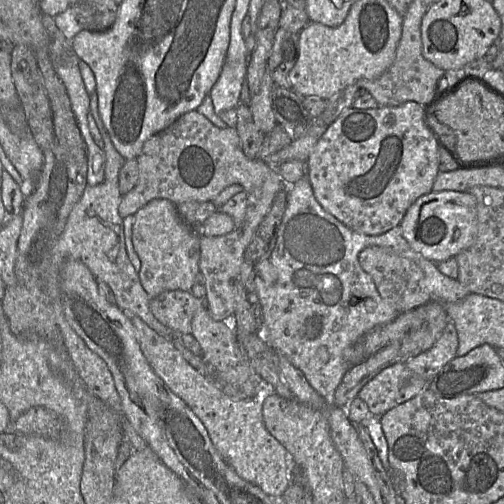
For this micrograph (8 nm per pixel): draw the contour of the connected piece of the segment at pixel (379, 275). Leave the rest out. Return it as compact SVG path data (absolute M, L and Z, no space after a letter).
M370 246L359 253L358 261L362 269L372 277L381 298L398 313L410 311L432 300L425 287L423 270L412 260L389 248Z

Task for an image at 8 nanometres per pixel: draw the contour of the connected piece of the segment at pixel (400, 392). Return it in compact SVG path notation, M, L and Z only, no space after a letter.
M405 362L383 368L358 392L372 416L382 416L393 407L413 398L427 389L430 380L409 370Z

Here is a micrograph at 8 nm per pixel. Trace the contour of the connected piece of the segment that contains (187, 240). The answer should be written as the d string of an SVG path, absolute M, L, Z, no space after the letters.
M154 199L140 208L136 214L132 228L133 247L138 255L141 266L139 279L142 287L150 298L165 291L190 291L199 271L200 235L193 231L181 218L176 205L167 199Z

